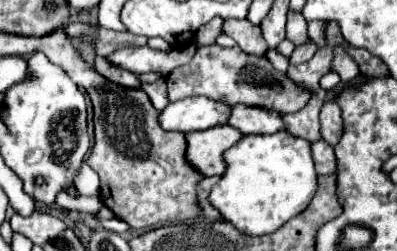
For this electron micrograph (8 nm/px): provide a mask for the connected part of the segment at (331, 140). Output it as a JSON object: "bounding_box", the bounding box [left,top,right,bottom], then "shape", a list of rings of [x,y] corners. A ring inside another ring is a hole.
{"bounding_box":[320,101,344,147],"shape":[[[326,101],[322,111],[320,111],[320,123],[322,123],[322,137],[328,145],[336,147],[342,133],[344,133],[344,123],[342,123],[342,111],[334,101]]]}

